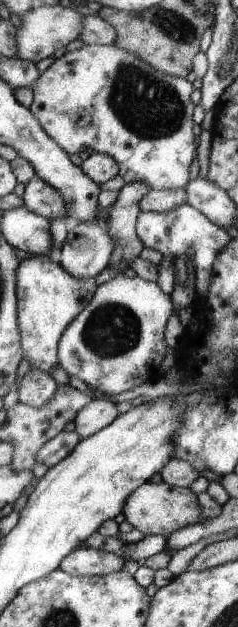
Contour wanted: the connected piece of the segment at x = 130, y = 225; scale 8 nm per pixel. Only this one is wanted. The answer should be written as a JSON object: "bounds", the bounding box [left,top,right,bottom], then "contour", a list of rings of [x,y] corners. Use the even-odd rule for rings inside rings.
{"bounds":[104,181,148,275],"contour":[[[137,181],[123,185],[118,190],[114,203],[104,210],[107,214],[104,221],[105,230],[113,241],[112,254],[106,268],[113,270],[117,275],[123,275],[132,261],[139,257],[143,247],[134,226],[140,211],[138,202],[148,190]]]}

